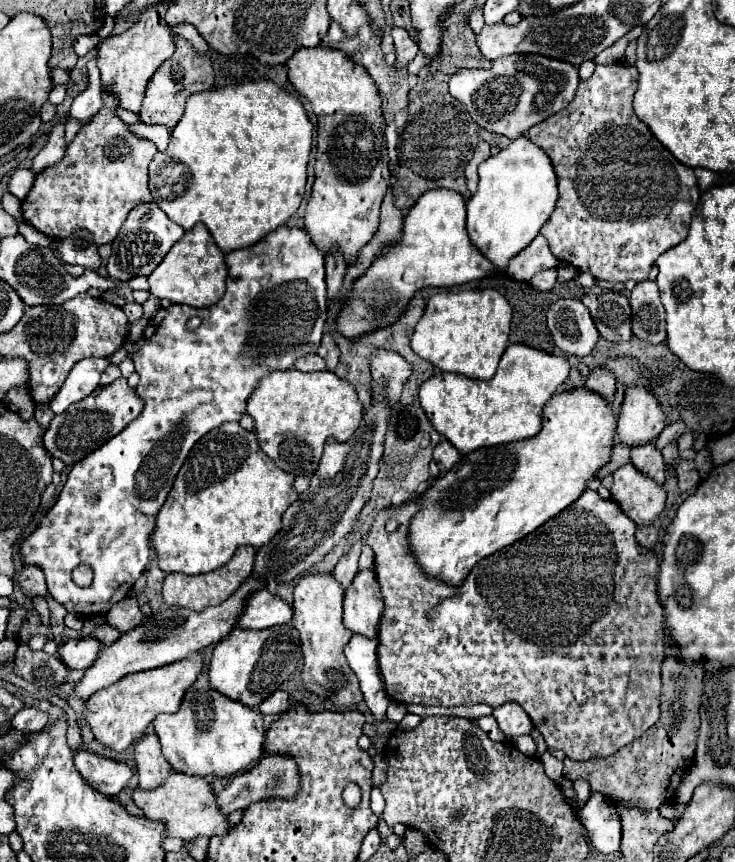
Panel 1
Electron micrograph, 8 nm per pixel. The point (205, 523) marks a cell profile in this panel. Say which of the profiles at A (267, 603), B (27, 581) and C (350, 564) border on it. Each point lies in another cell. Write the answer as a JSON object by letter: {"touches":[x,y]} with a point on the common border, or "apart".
{"A":"apart","B":"apart","C":"apart"}

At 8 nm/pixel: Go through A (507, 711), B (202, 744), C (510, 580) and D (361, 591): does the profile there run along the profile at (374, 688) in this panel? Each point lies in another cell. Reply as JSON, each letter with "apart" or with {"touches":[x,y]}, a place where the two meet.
{"A":"apart","B":"apart","C":{"touches":[380,673]},"D":{"touches":[364,635]}}

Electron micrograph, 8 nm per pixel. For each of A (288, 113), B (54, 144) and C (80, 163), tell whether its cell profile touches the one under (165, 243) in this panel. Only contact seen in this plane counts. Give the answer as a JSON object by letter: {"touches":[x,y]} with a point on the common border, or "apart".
{"A":{"touches":[168,215]},"B":"apart","C":{"touches":[127,216]}}

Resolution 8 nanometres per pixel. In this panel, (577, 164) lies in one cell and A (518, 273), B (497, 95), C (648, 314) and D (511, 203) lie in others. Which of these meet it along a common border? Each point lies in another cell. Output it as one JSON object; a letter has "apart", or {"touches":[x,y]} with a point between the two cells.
{"A":{"touches":[549,247]},"B":{"touches":[558,111]},"C":{"touches":[646,280]},"D":{"touches":[555,177]}}

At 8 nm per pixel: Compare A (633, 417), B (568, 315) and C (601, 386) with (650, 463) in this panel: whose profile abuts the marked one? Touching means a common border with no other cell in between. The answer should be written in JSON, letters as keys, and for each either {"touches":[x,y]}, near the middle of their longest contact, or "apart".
{"A":{"touches":[643,443]},"B":"apart","C":"apart"}

